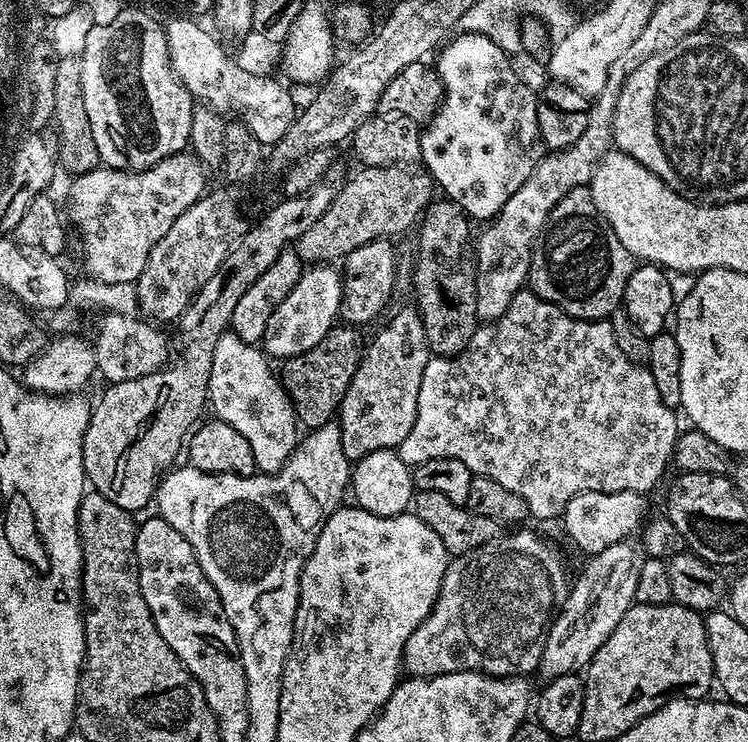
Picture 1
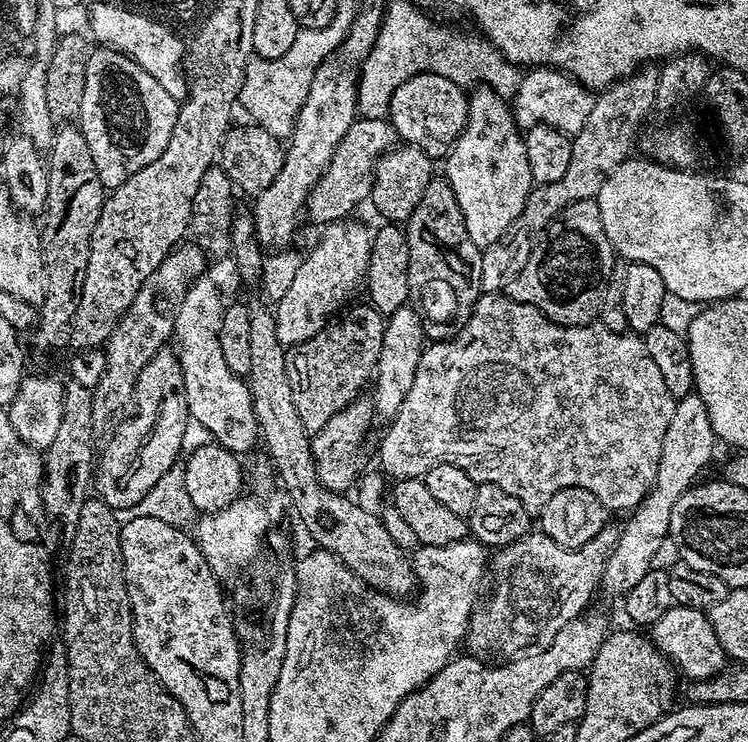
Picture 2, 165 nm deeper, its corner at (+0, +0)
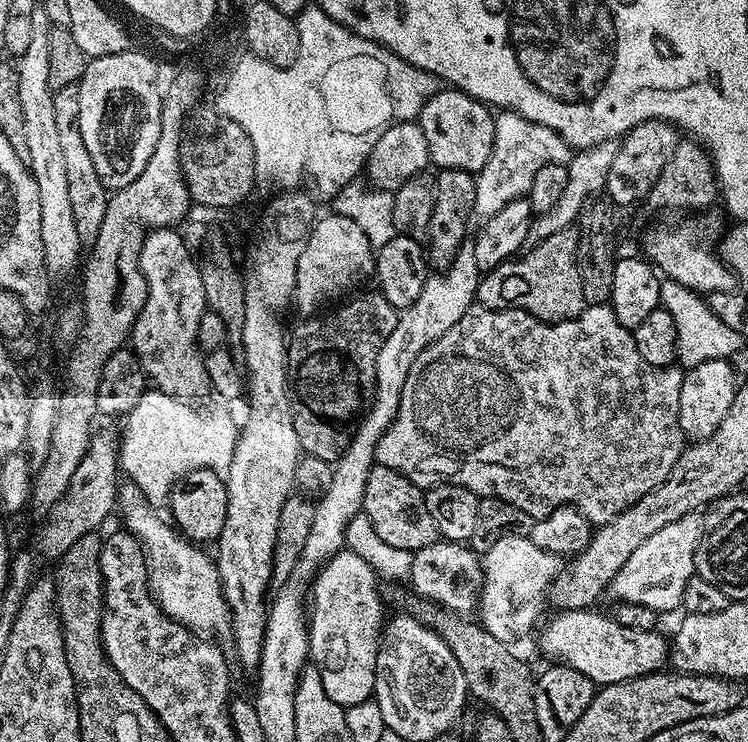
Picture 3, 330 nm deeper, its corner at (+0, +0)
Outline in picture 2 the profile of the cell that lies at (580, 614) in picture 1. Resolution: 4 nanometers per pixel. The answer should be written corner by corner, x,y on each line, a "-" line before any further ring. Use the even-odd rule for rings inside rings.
695,394
691,396
683,396
682,399
676,402
674,410
674,418
670,418
670,426
666,426
666,438
662,442
662,458
658,462
658,474
654,486
646,494
646,498
642,503
635,508
631,513
632,516
628,520
628,532
623,533
622,539
616,548
610,554
610,558
604,567
604,579
602,581
603,591
608,591
610,595
616,598
623,597
624,593
631,590
636,583
642,578
642,574
646,574
649,568
653,567
654,560
652,555
660,548
660,543
663,540
669,539
668,527
670,526
670,510
674,510
674,502
678,502
680,495
687,488
692,487
696,476
708,463
712,460
712,447
717,447
718,441
712,423
708,417
706,406
702,402
702,398

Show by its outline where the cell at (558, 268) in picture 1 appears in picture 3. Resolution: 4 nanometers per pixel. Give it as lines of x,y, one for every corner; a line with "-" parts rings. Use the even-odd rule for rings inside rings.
571,227
558,230
558,234
550,234
550,238
541,244
531,245
527,249
528,256
505,260
497,268
487,269
480,277
480,285
476,287
479,307
490,310
521,308
547,324
557,324
579,316
586,305
577,268
577,250
578,234
575,227

